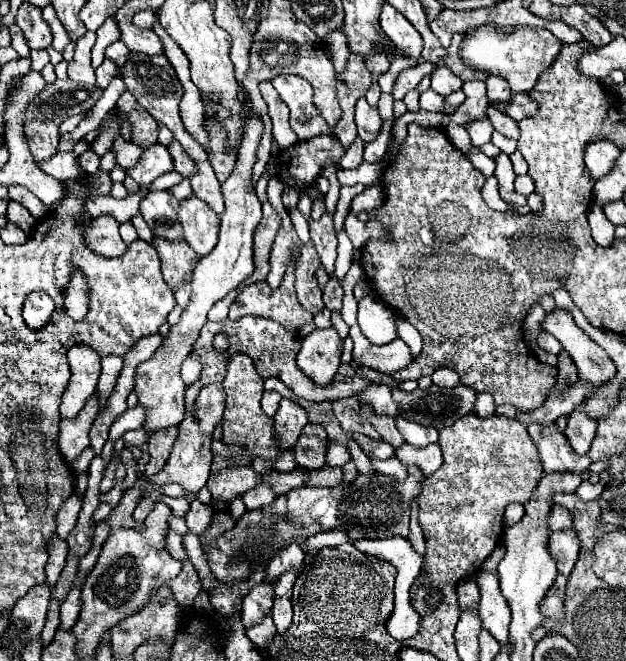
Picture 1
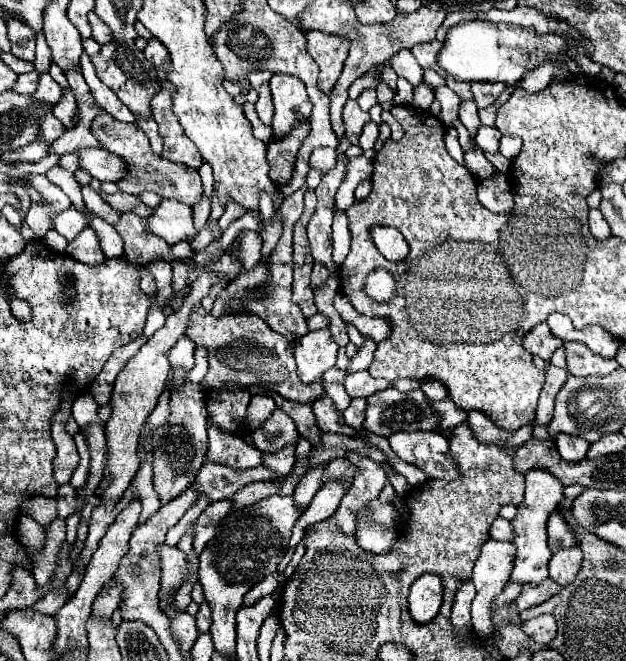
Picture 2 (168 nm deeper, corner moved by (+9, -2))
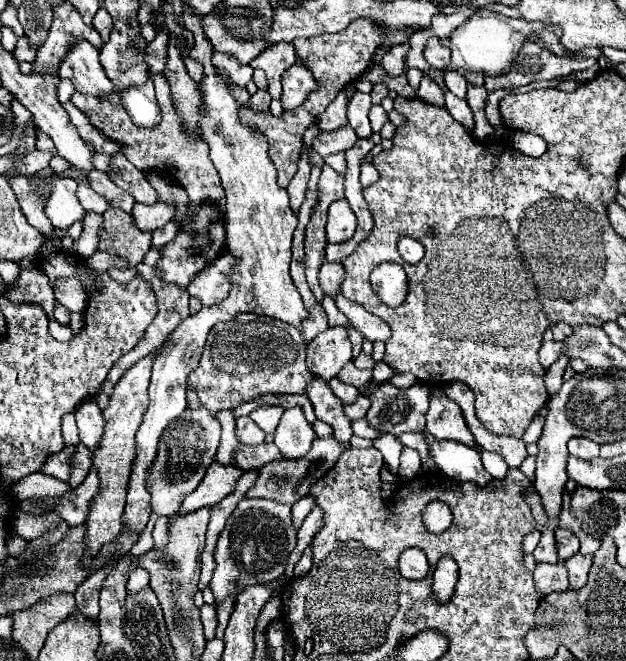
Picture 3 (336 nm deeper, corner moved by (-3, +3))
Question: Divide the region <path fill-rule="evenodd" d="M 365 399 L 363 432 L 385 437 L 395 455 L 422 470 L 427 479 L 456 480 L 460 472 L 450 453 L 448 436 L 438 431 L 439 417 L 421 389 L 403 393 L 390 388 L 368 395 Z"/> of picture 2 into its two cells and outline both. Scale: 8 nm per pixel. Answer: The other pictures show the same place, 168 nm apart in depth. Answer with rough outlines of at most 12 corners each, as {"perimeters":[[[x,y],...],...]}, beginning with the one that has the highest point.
{"perimeters":[[[421,389],[368,395],[363,432],[436,430]],[[436,430],[388,436],[395,455],[427,479],[456,480],[448,436]]]}

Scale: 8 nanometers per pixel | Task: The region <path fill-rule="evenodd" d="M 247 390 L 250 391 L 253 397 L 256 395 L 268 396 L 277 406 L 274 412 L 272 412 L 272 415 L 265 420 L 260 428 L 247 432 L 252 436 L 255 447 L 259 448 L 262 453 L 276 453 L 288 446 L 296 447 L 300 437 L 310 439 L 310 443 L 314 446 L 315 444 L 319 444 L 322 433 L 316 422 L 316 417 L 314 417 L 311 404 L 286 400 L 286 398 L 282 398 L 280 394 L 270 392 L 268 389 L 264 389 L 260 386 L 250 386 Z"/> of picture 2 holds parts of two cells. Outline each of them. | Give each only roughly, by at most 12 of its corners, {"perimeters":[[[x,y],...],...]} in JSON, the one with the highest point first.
{"perimeters":[[[260,386],[253,397],[268,396],[292,418],[301,437],[319,444],[322,433],[311,404],[286,400]],[[277,407],[247,433],[262,453],[296,447],[292,418]]]}

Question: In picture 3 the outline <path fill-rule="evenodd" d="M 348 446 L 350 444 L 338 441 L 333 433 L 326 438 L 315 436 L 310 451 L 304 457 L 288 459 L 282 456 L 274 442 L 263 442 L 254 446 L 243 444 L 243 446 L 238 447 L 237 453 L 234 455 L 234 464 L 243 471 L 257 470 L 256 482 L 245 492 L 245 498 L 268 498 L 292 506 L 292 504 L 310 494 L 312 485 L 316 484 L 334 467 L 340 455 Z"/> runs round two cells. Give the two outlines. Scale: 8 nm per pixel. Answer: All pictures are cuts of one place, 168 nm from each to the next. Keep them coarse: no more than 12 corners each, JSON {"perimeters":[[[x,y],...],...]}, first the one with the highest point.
{"perimeters":[[[315,436],[300,459],[260,467],[245,498],[292,506],[350,444]],[[272,443],[238,447],[234,464],[243,471],[285,459]]]}

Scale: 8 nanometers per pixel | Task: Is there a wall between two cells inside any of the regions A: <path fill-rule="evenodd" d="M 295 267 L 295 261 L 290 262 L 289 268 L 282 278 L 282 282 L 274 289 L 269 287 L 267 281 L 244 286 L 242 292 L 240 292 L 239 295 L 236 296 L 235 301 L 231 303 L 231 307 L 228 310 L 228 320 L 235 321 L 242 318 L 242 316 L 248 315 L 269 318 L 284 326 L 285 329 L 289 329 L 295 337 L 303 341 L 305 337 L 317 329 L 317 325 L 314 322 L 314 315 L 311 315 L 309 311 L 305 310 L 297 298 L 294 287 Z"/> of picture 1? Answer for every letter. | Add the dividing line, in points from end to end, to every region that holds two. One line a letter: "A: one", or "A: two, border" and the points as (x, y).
A: one

